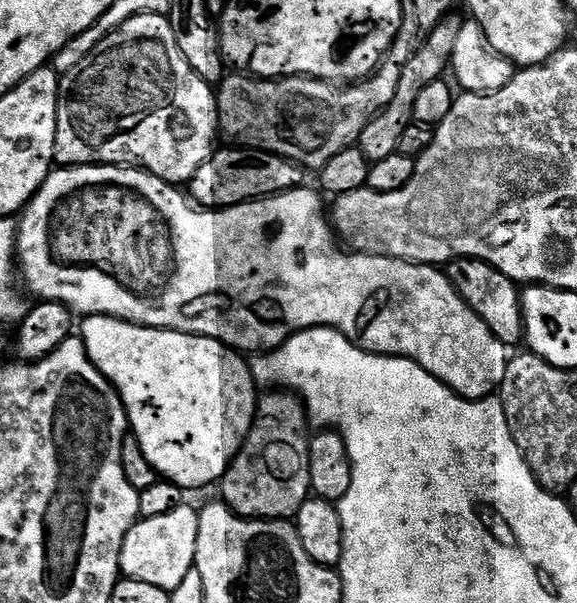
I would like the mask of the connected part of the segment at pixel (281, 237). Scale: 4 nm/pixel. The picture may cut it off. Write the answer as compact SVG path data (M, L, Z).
M100 163L97 165L62 165L57 169L51 170L49 177L46 178L40 186L38 186L38 191L33 197L30 198L29 203L26 204L24 210L21 212L20 222L18 223L18 241L16 244L16 259L20 264L20 279L24 284L24 287L24 282L26 282L27 288L25 287L25 290L27 292L30 290L32 294L38 295L34 297L37 297L42 301L63 303L65 307L70 308L71 312L78 314L79 311L79 316L111 315L112 317L123 319L129 323L139 323L141 327L162 327L165 331L183 331L189 335L212 337L213 339L220 340L222 343L226 344L227 347L234 348L234 350L239 353L247 353L246 351L250 351L249 353L265 353L273 351L275 347L285 343L286 340L290 338L292 329L305 329L307 327L331 327L333 331L339 331L341 335L343 335L346 339L351 339L356 346L361 347L364 351L371 351L374 355L392 355L399 359L410 359L414 363L419 363L419 365L421 365L422 368L429 373L429 375L436 377L442 382L443 385L445 385L445 387L451 387L452 390L462 396L463 399L484 399L493 396L495 392L501 388L502 382L504 381L504 373L506 372L506 364L508 362L508 349L490 332L488 325L484 325L484 321L480 321L480 317L476 317L476 313L472 313L472 309L466 302L463 301L460 297L460 293L456 293L456 289L448 281L445 270L438 268L437 271L437 269L434 268L437 266L427 265L425 262L409 263L403 259L390 258L387 255L351 253L346 249L341 251L341 249L334 244L334 241L336 242L336 235L332 230L331 220L328 218L325 210L322 212L323 196L319 194L317 190L315 190L316 192L309 191L308 188L309 186L306 185L295 187L293 191L283 191L280 195L271 195L265 199L256 199L249 203L242 203L239 207L228 207L225 209L199 209L197 206L191 205L188 202L187 196L183 194L183 192L183 196L180 192L178 192L181 190L179 190L175 184L165 183L165 181L163 181L160 177L156 177L152 173L148 173L147 171L143 171L136 167L123 167L113 163Z

